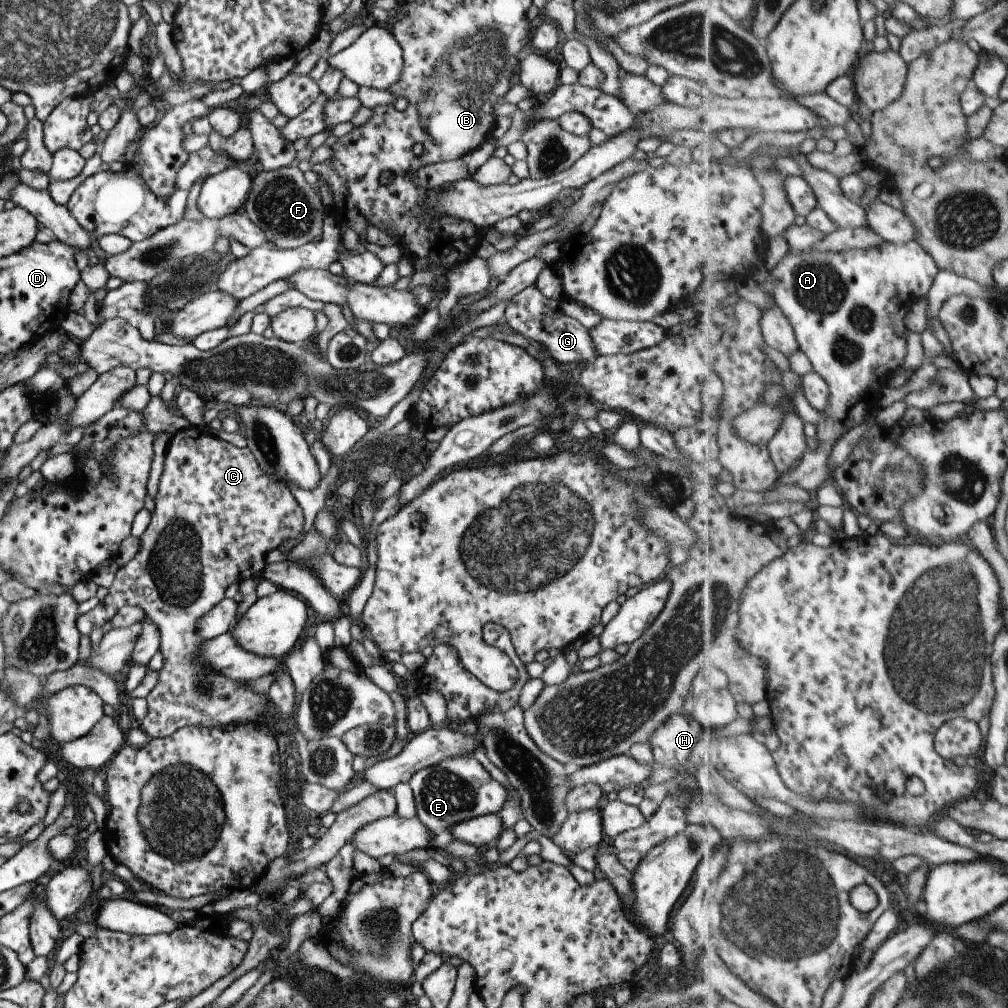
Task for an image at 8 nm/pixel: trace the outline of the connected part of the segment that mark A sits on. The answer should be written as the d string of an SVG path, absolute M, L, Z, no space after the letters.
M916 240L910 242L910 244L887 242L886 244L882 244L882 246L878 246L878 248L870 248L870 250L854 248L842 252L834 252L834 250L820 250L820 248L817 247L813 250L802 252L790 250L774 268L772 271L774 282L776 283L774 297L778 304L784 308L784 314L790 318L790 322L792 322L792 326L794 326L797 332L801 349L810 356L815 366L815 370L822 374L828 381L831 390L831 398L830 406L828 406L828 410L825 411L826 420L822 420L818 426L817 437L820 442L819 448L815 452L806 453L798 468L786 472L786 474L779 479L779 482L776 482L776 486L772 486L772 489L781 485L797 485L800 486L800 488L804 488L804 490L814 492L814 490L819 491L828 482L834 481L836 468L830 466L830 456L832 456L832 452L834 452L834 446L836 446L846 434L850 434L854 428L864 424L864 420L866 420L866 414L868 414L868 378L872 376L872 378L876 378L878 384L880 384L880 382L884 380L882 368L884 368L884 370L896 370L896 368L898 368L896 360L906 358L906 354L908 354L908 326L906 326L906 318L908 318L910 310L914 308L914 298L912 298L912 296L916 296L917 299L926 297L926 294L929 294L930 290L932 290L940 271L941 269L938 260L936 260L936 258L934 258L934 256Z

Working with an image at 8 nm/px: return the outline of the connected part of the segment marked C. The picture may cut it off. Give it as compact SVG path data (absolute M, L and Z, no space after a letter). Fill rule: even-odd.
M185 425L182 430L179 430L169 440L167 446L163 472L159 479L158 493L154 498L155 508L151 512L151 521L146 529L146 532L142 534L140 538L139 550L126 565L119 568L116 573L116 578L109 588L108 595L103 599L99 600L99 603L90 612L84 613L77 617L76 626L81 632L82 636L90 636L92 630L95 627L103 626L108 620L112 620L113 616L120 610L124 605L126 606L139 606L144 610L146 617L150 618L152 622L158 627L160 633L160 644L159 651L162 652L164 658L164 666L162 670L159 670L160 677L155 688L146 696L146 702L148 706L148 712L146 716L141 720L141 729L147 733L153 739L166 738L171 733L184 728L184 726L200 726L200 728L224 728L224 730L234 730L238 724L250 724L250 722L259 722L264 720L264 712L266 712L266 704L269 702L269 697L266 693L256 694L248 688L248 684L245 681L235 681L218 674L214 668L202 664L202 658L198 654L200 646L202 646L202 638L196 632L196 624L199 624L200 618L204 614L208 614L218 602L220 602L226 594L226 588L232 586L232 584L239 584L245 577L260 575L264 576L262 571L266 568L267 563L266 555L270 550L276 550L280 546L289 540L298 538L302 534L304 526L304 514L302 514L302 508L292 495L292 492L288 488L288 485L284 482L280 482L280 478L272 478L268 476L260 464L256 462L254 454L248 447L239 448L233 444L220 439L213 431L204 428L194 428L193 426Z

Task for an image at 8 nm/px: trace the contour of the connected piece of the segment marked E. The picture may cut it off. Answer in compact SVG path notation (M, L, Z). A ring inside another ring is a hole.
M466 756L450 758L436 766L422 768L410 778L409 784L416 802L417 817L434 836L459 822L499 813L509 793L475 757Z

